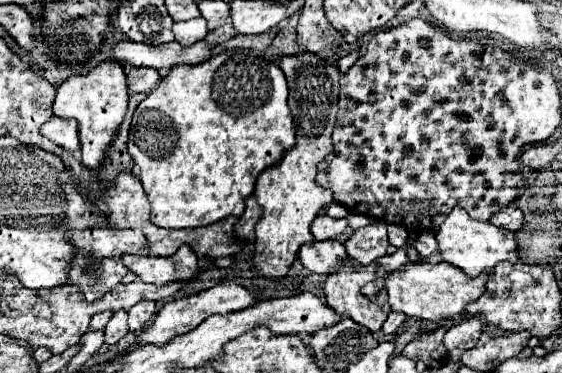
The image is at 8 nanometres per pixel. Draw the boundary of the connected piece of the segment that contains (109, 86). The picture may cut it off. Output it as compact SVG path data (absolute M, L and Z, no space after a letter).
M105 61L97 69L93 69L87 75L73 75L63 85L57 87L53 113L63 119L75 119L79 127L79 141L81 141L81 153L83 153L83 165L87 169L99 171L105 155L117 135L119 125L123 123L123 117L127 113L127 81L121 63L117 61Z

